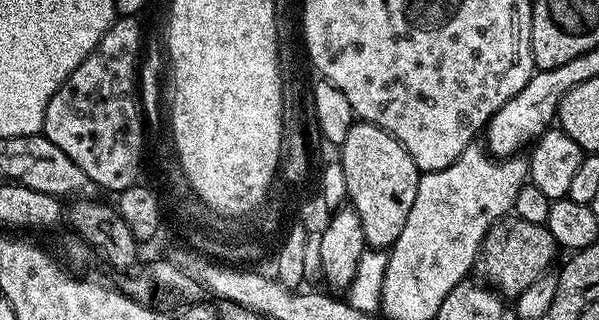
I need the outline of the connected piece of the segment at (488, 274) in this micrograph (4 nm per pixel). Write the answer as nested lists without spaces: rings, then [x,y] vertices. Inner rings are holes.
[[[512,214],[501,218],[492,225],[484,236],[478,257],[478,272],[493,289],[499,291],[501,297],[515,298],[534,282],[534,278],[553,267],[552,255],[558,252],[558,245],[550,230],[542,224],[526,222]]]

